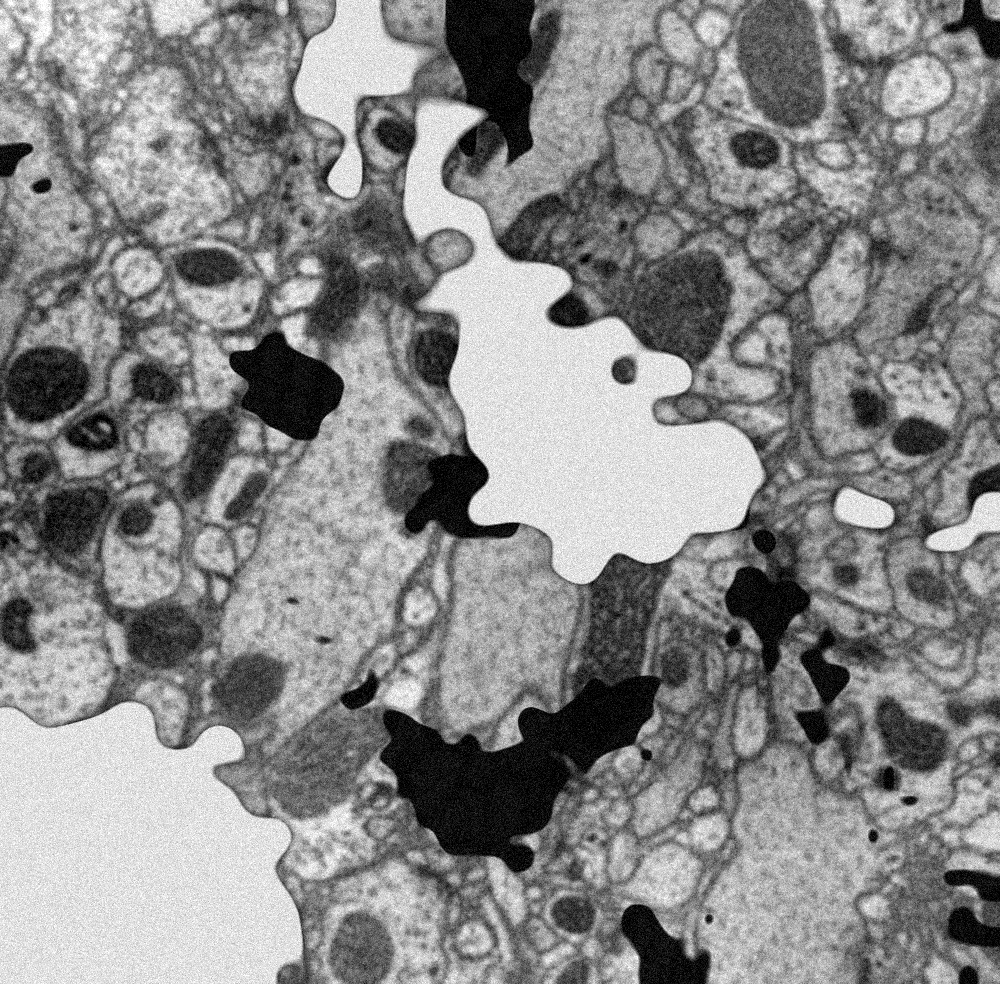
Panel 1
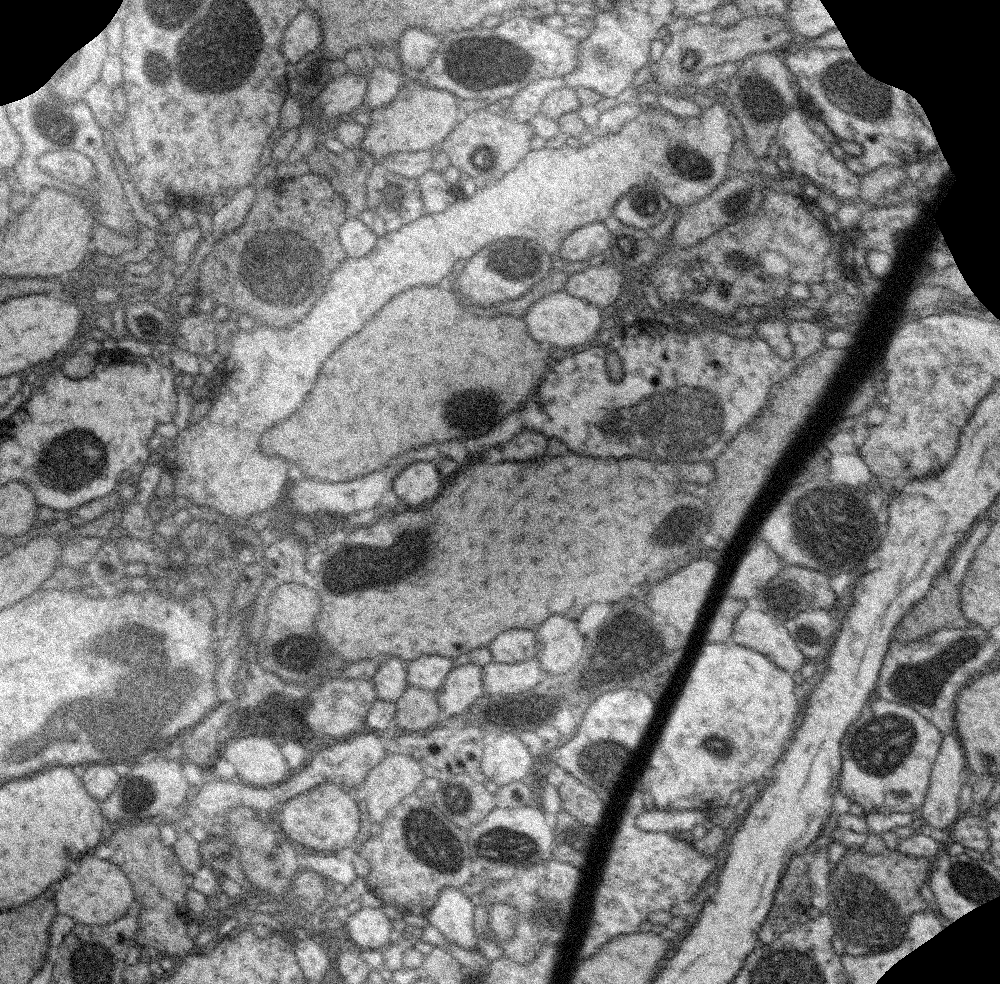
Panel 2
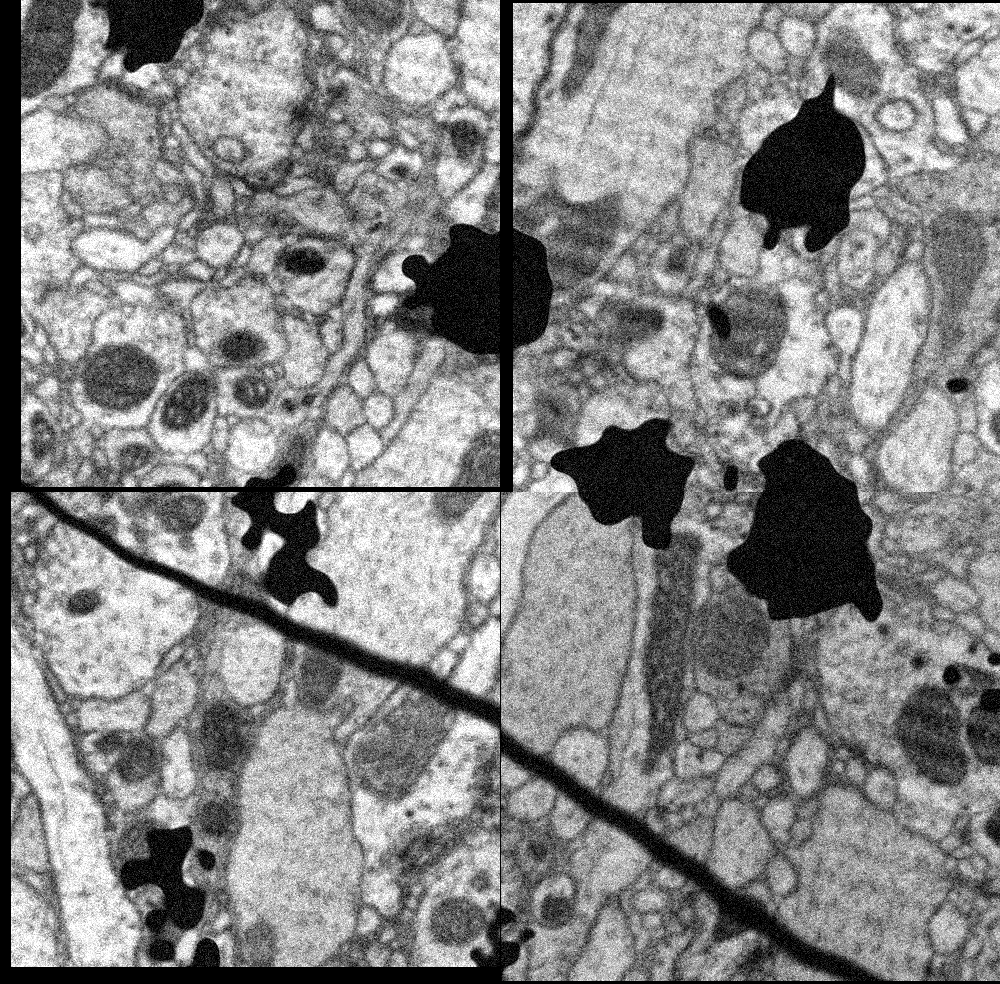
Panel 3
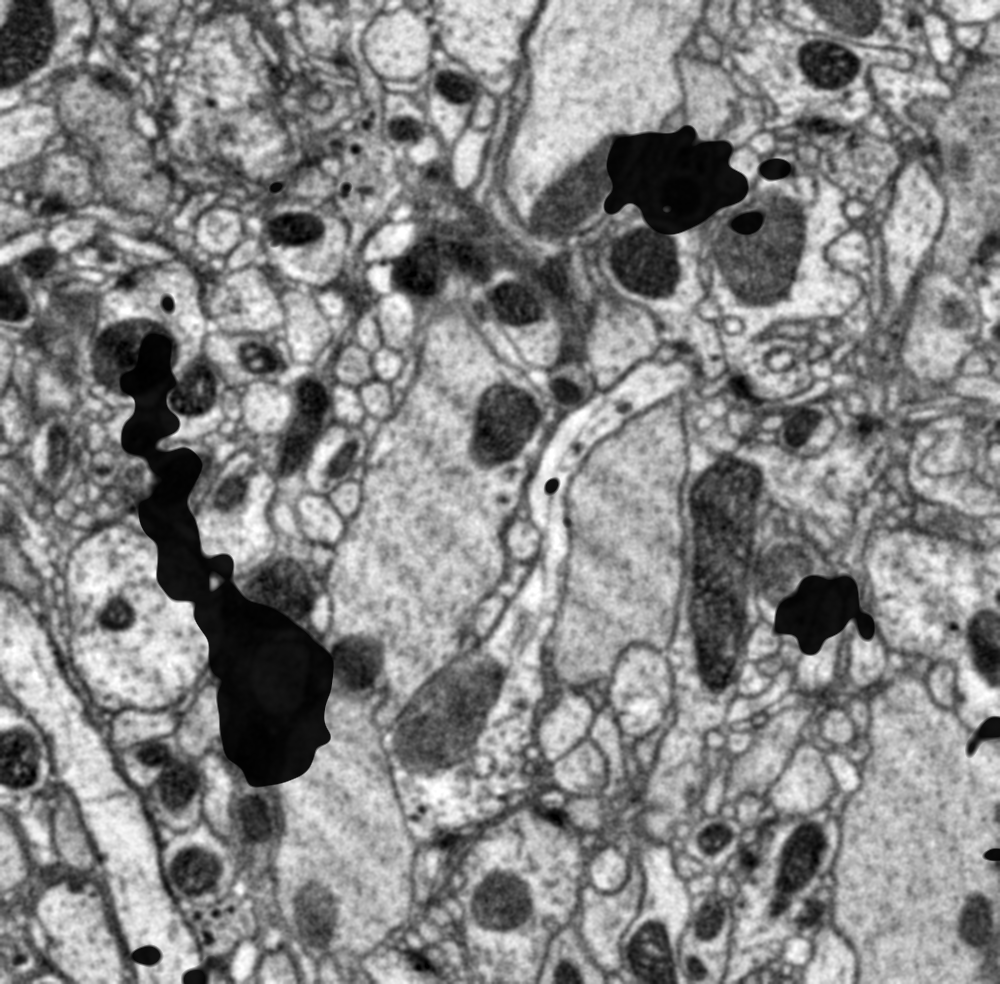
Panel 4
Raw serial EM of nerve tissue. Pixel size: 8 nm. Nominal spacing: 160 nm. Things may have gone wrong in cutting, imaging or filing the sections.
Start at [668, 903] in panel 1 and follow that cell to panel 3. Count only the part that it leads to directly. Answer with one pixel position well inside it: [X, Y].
[740, 853]

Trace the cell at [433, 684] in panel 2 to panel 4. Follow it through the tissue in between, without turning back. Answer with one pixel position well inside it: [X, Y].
[376, 395]

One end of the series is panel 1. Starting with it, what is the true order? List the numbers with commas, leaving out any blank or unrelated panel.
1, 4, 3, 2

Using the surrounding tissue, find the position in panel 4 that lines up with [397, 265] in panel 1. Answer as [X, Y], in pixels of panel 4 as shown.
[474, 208]

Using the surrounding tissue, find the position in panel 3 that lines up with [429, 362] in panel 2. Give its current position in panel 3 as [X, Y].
[559, 681]

